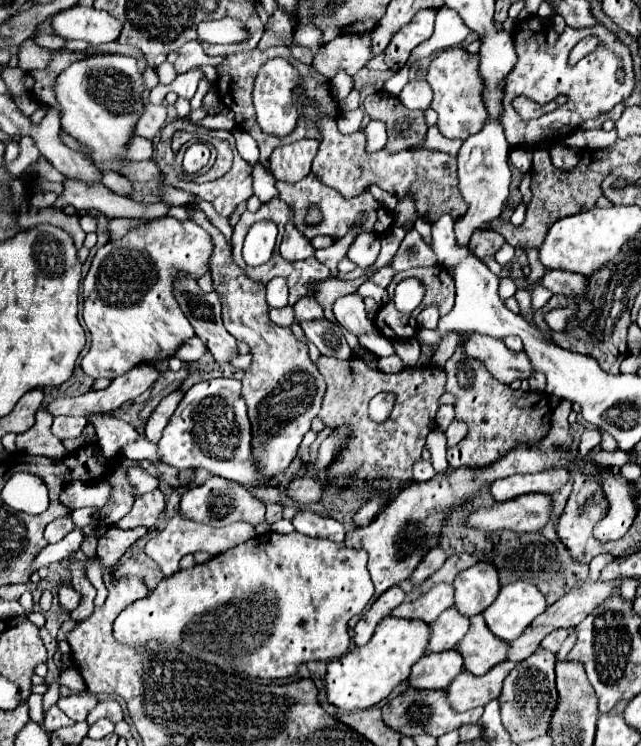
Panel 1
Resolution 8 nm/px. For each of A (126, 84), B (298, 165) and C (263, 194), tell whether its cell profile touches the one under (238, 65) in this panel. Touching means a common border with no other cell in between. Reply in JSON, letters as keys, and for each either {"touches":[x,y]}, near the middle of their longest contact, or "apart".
{"A":"apart","B":{"touches":[269,158]},"C":{"touches":[263,166]}}

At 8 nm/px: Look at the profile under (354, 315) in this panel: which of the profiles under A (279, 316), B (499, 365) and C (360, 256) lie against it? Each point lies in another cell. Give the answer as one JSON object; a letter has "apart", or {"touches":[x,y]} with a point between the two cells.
{"A":"apart","B":"apart","C":"apart"}

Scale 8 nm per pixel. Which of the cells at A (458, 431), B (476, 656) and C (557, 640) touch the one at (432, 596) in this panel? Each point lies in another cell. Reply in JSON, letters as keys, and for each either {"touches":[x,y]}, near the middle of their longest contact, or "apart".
{"A":"apart","B":"apart","C":"apart"}

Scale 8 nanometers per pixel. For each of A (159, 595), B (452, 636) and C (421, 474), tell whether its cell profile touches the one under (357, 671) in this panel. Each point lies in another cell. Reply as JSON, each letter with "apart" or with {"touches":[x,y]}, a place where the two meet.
{"A":{"touches":[340,656]},"B":{"touches":[428,639]},"C":"apart"}

